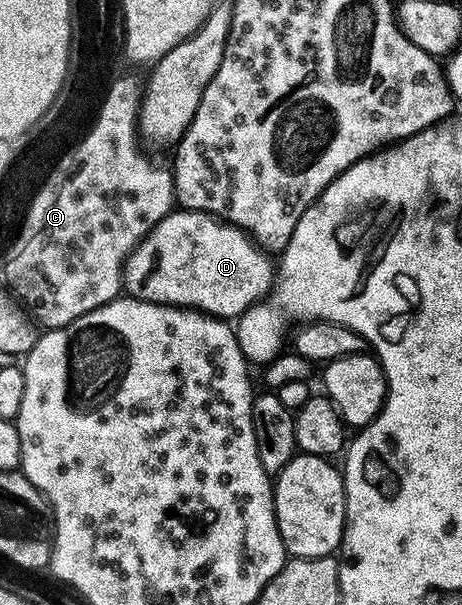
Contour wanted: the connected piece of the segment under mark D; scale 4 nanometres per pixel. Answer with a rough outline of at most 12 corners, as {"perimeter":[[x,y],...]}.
{"perimeter":[[173,210],[128,254],[137,300],[238,318],[277,268],[247,233]]}

